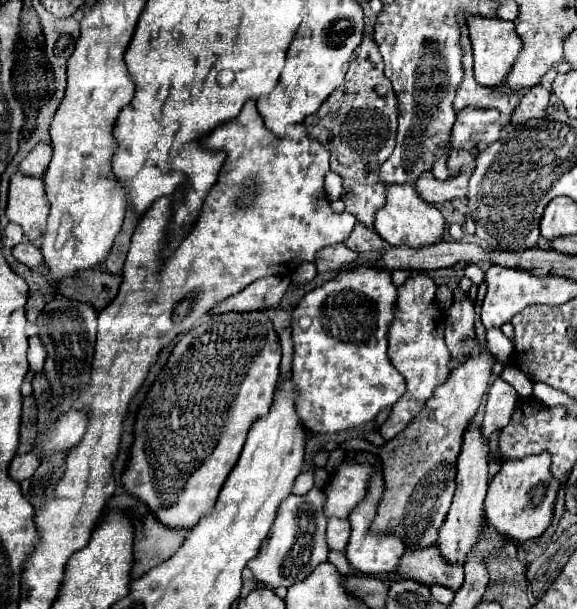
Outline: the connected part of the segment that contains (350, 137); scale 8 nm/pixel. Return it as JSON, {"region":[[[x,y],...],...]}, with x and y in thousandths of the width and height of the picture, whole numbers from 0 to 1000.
{"region":[[[633,61],[622,90],[598,123],[598,140],[570,156],[556,179],[525,199],[532,222],[560,235],[574,251],[574,281],[591,287],[598,346],[622,366],[646,376],[650,350],[667,337],[671,310],[657,300],[657,274],[678,255],[685,241],[688,215],[688,159],[681,140],[664,120],[664,97],[653,71]]]}

